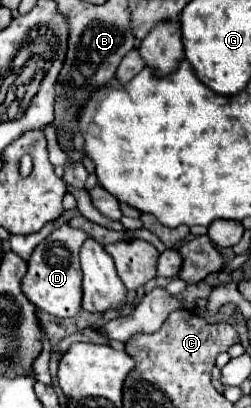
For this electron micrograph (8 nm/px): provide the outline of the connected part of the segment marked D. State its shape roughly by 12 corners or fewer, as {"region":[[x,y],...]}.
{"region":[[64,224],[36,246],[22,282],[38,310],[80,312],[78,252],[86,232]]}

